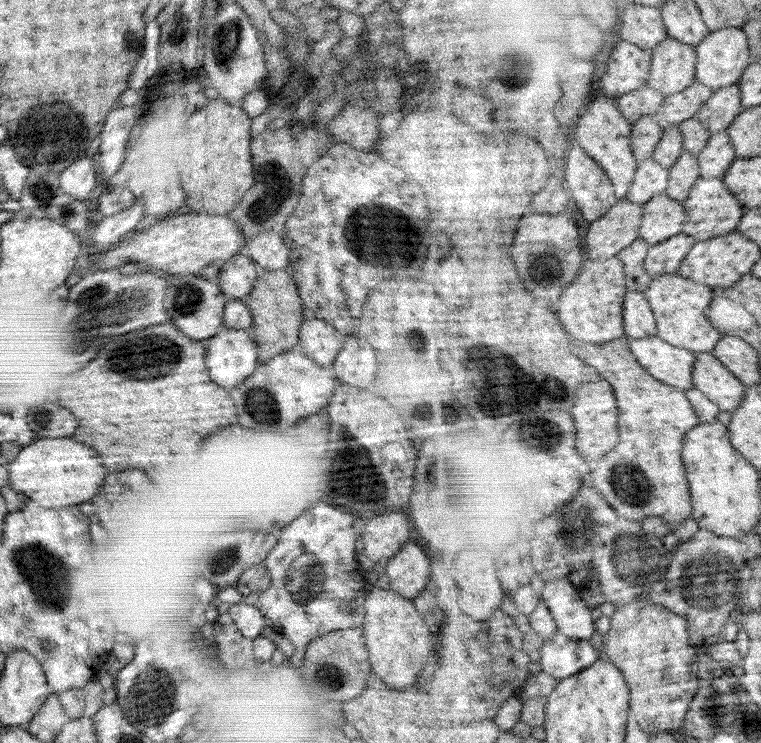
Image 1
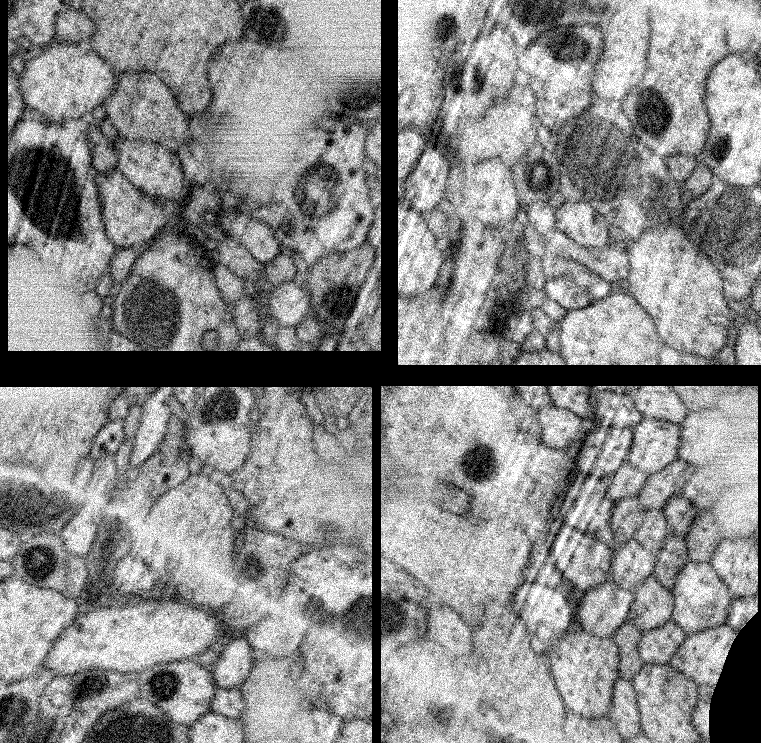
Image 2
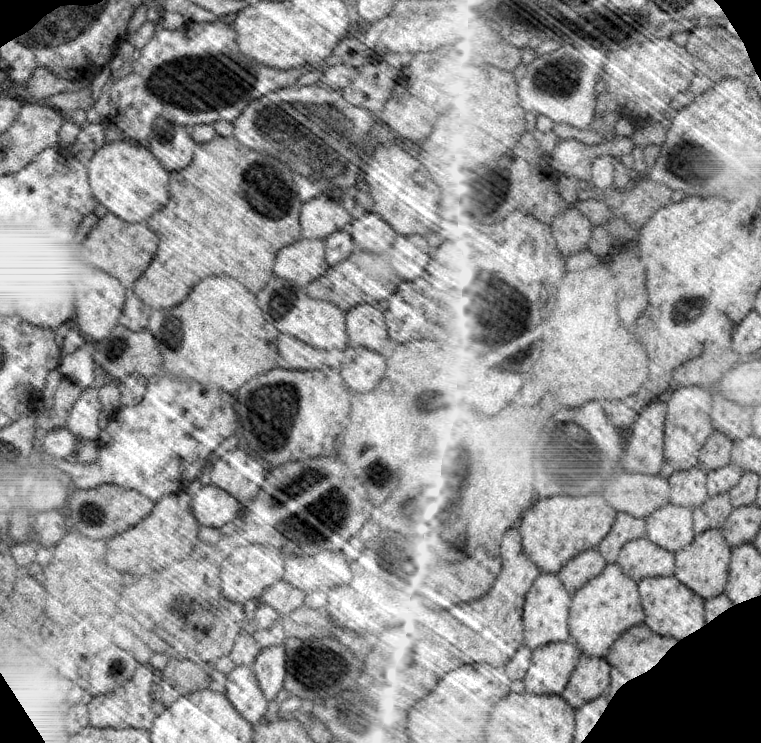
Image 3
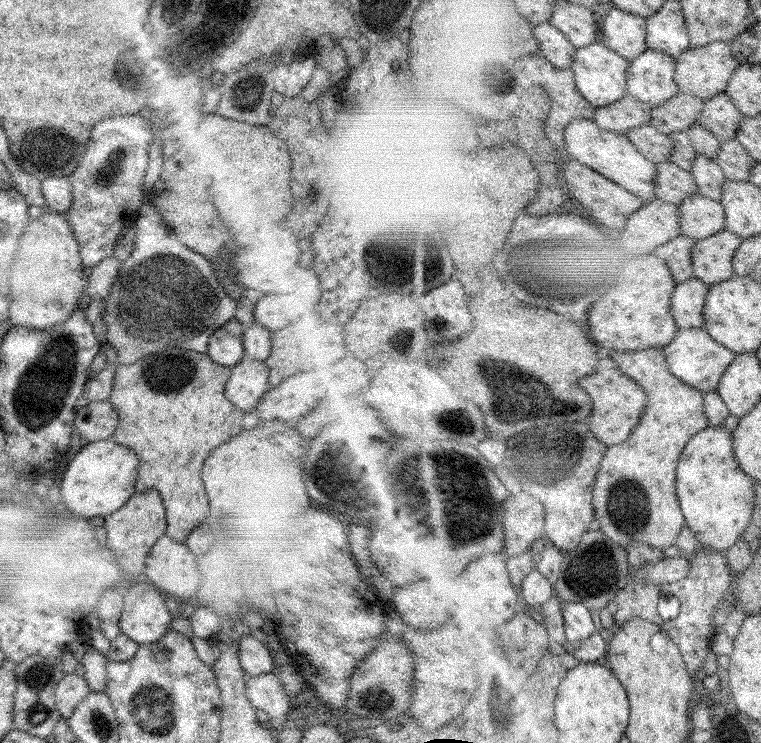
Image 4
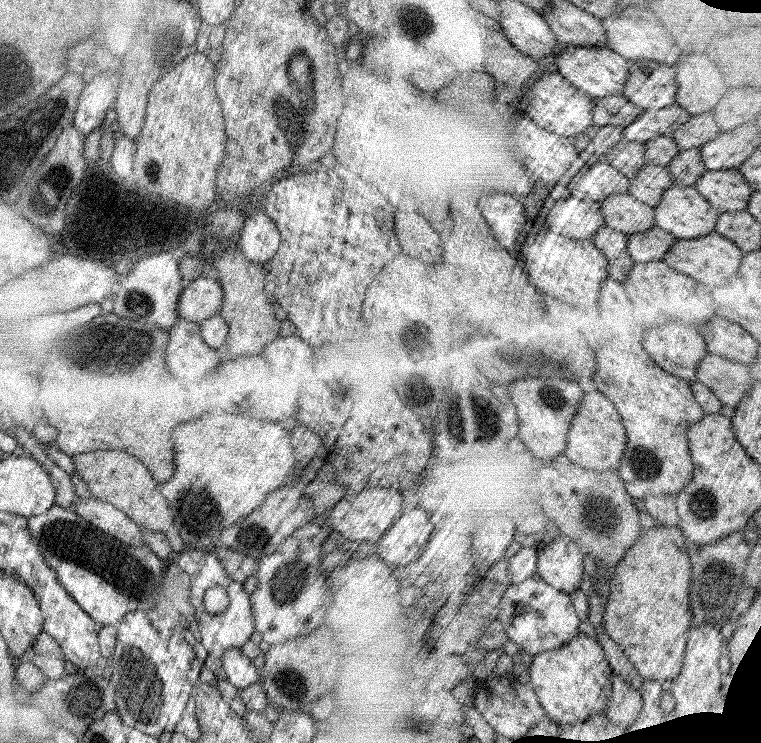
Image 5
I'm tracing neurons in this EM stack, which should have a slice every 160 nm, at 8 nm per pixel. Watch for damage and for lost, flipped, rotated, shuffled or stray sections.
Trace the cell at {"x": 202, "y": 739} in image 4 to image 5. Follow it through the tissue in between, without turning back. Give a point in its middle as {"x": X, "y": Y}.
{"x": 156, "y": 678}

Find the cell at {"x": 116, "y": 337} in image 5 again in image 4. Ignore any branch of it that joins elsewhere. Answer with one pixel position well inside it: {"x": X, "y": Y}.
{"x": 172, "y": 406}

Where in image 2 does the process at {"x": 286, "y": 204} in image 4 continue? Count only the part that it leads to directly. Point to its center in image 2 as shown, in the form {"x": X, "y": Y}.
{"x": 189, "y": 529}

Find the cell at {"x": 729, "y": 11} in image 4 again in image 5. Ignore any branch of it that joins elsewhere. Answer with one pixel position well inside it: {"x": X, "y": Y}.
{"x": 696, "y": 12}

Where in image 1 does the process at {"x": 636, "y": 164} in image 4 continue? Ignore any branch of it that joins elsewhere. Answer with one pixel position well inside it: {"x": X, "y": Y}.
{"x": 607, "y": 134}

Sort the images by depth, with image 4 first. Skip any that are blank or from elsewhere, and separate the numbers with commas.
4, 3, 1, 2, 5

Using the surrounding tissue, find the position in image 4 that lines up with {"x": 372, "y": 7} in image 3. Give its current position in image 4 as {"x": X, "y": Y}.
{"x": 67, "y": 183}

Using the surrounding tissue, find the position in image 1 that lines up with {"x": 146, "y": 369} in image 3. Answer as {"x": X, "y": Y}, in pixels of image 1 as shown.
{"x": 257, "y": 560}

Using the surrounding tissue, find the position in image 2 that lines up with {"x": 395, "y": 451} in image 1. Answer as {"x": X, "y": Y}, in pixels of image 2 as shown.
{"x": 420, "y": 69}

